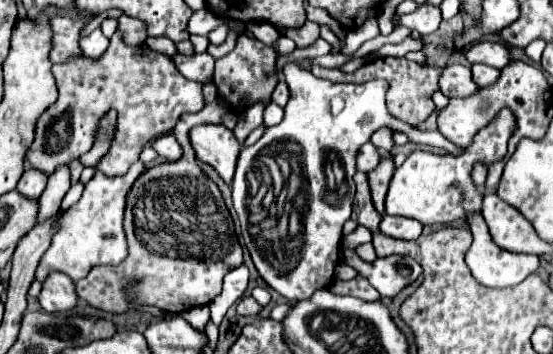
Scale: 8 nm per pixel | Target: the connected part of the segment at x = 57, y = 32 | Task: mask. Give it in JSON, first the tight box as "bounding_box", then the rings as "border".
{"bounding_box":[51,18,85,64],"border":[[[51,18],[53,22],[53,50],[51,50],[51,62],[63,64],[71,58],[81,58],[81,46],[79,46],[79,30],[85,22],[73,22],[69,18]]]}

